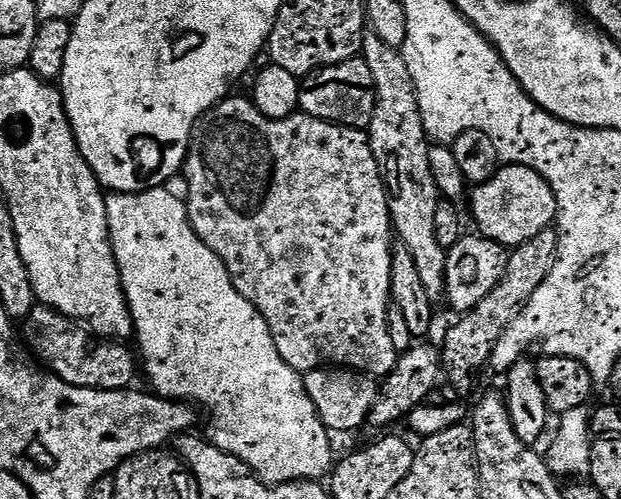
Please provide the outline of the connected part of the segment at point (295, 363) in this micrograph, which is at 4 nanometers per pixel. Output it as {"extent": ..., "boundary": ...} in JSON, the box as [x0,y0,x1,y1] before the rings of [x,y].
{"extent":[183,96,399,379],"boundary":[[[226,96],[225,100],[214,105],[212,109],[208,109],[200,119],[197,120],[193,127],[193,134],[189,137],[189,149],[185,153],[185,164],[183,166],[183,176],[187,181],[189,188],[189,199],[187,208],[189,211],[189,222],[195,231],[195,235],[199,235],[199,239],[207,247],[211,247],[211,251],[215,251],[215,255],[219,255],[219,259],[227,267],[231,283],[235,287],[235,291],[239,291],[239,295],[243,295],[243,299],[247,299],[257,309],[257,314],[267,323],[267,327],[271,331],[271,339],[275,343],[275,351],[279,351],[279,355],[283,359],[283,363],[287,363],[287,367],[291,367],[299,374],[307,374],[313,369],[324,369],[326,367],[336,367],[339,369],[352,369],[355,373],[363,373],[366,377],[374,379],[384,379],[388,377],[389,372],[395,367],[399,356],[399,349],[393,346],[393,337],[389,334],[389,317],[391,321],[391,302],[389,299],[389,284],[391,283],[391,259],[393,258],[391,244],[389,245],[389,237],[391,241],[391,222],[389,220],[389,195],[385,191],[385,185],[381,181],[381,172],[375,163],[375,155],[369,146],[369,138],[362,130],[350,129],[347,125],[335,125],[332,121],[321,121],[317,117],[308,117],[303,112],[296,112],[291,117],[284,117],[278,121],[272,121],[262,115],[253,105],[252,100],[241,97]]]}

